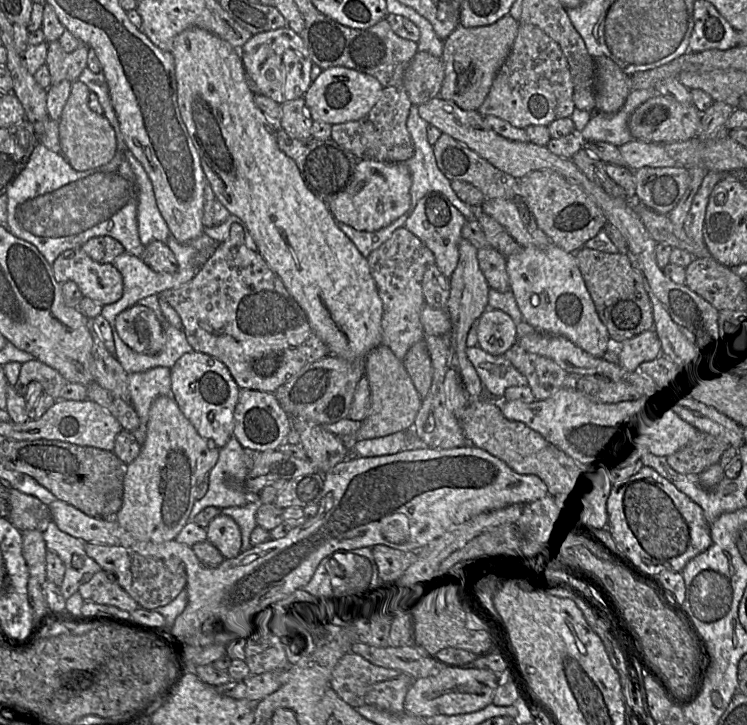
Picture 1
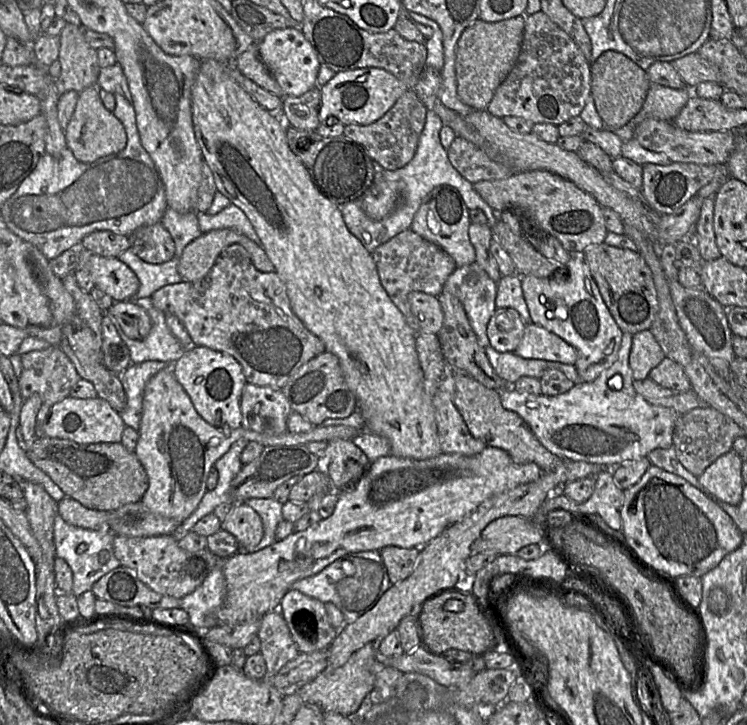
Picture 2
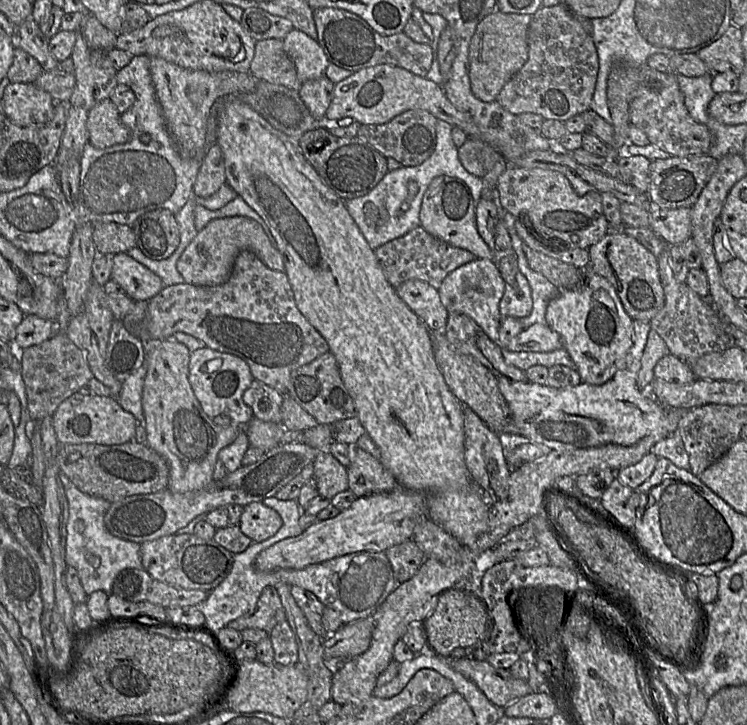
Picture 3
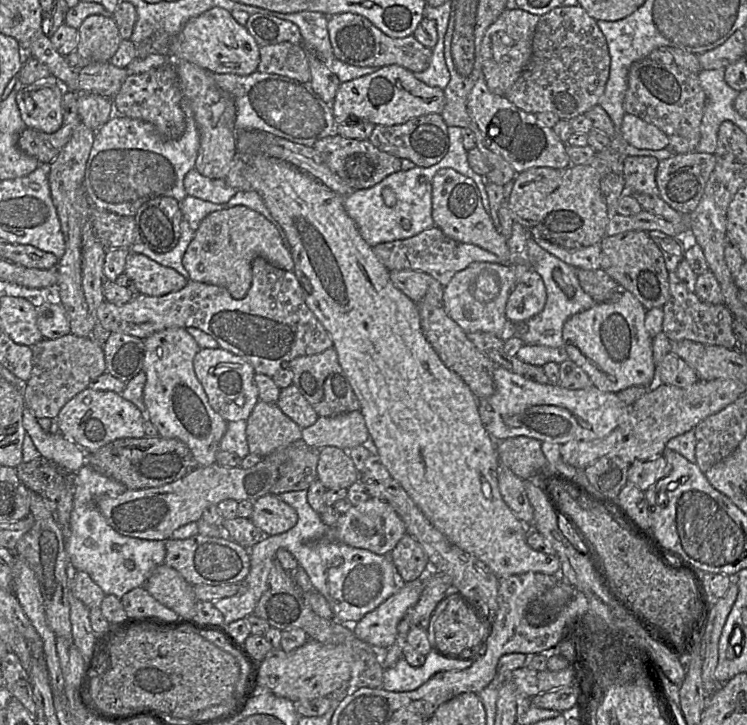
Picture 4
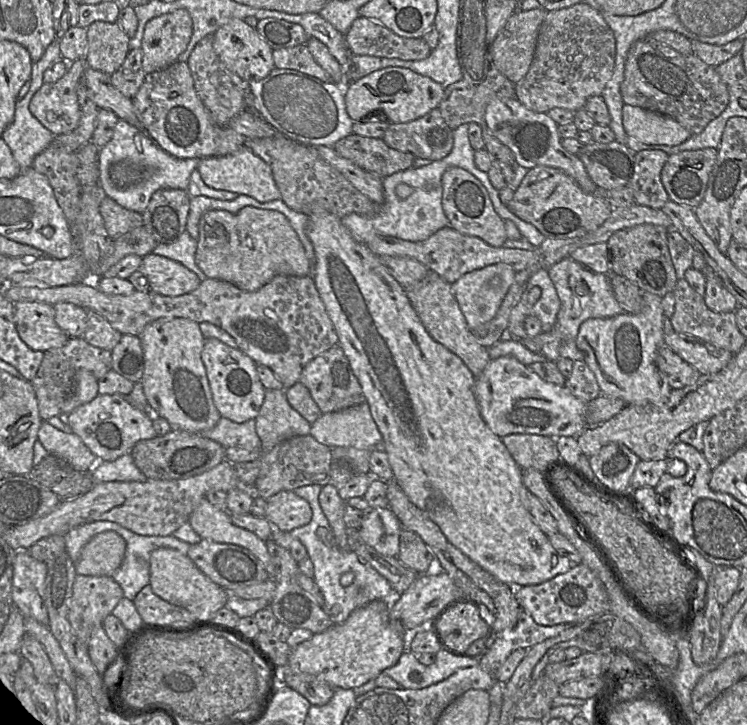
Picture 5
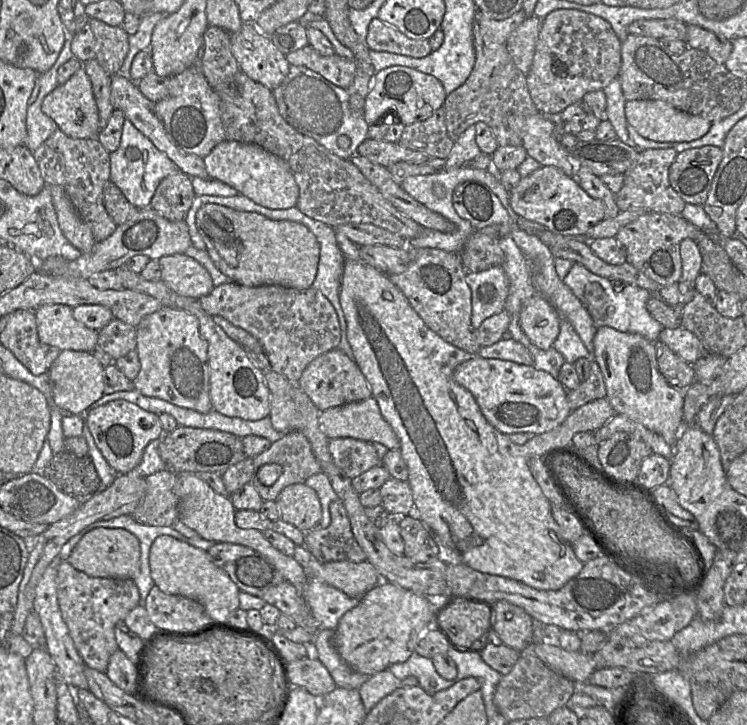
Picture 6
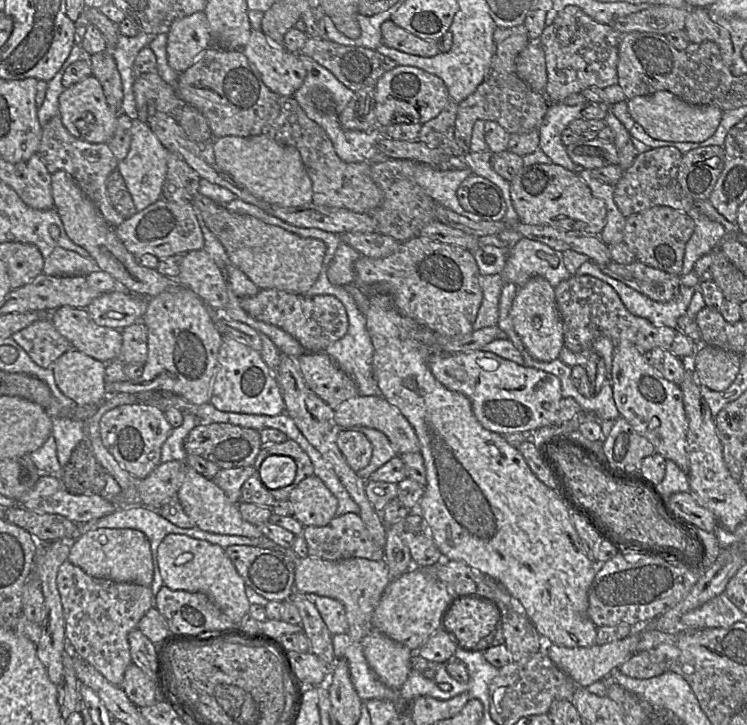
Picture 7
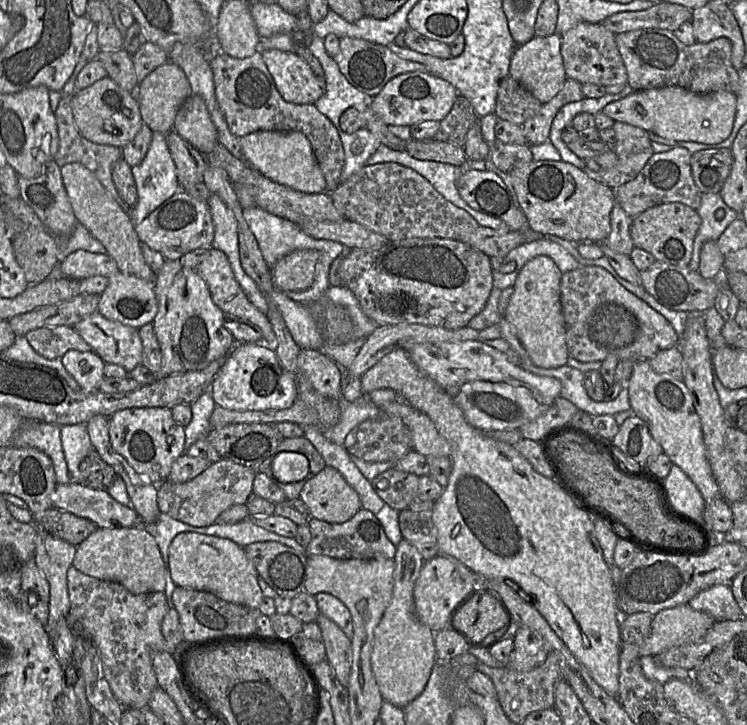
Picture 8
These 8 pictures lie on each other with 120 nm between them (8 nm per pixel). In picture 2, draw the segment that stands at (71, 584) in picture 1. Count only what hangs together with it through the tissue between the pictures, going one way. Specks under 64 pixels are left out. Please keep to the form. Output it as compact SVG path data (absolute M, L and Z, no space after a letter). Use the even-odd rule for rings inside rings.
M56 515L53 524L53 541L56 557L64 559L73 573L72 595L79 597L91 590L93 584L109 571L121 566L113 551L115 534L109 528L84 529L66 523Z

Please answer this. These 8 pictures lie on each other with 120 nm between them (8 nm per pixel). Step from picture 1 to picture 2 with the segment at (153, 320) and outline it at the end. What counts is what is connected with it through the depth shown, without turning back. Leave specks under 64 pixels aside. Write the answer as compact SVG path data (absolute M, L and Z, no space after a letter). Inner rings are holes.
M115 301L109 309L117 319L122 331L129 338L142 339L150 332L150 316L135 301Z

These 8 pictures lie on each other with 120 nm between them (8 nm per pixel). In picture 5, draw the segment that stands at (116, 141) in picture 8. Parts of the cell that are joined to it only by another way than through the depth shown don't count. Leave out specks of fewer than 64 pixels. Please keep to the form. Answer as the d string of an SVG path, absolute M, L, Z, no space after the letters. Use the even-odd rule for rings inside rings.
M84 59L68 62L68 71L58 81L44 83L29 102L33 116L55 136L73 131L81 111L77 87L87 63Z

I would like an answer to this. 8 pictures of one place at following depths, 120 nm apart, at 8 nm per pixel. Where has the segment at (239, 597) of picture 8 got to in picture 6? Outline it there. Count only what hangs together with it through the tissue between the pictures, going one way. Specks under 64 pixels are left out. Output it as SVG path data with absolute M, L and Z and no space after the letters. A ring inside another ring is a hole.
M162 535L151 545L149 566L155 586L166 594L184 596L200 602L212 620L227 622L228 615L239 608L239 588L223 569L213 563L205 550Z

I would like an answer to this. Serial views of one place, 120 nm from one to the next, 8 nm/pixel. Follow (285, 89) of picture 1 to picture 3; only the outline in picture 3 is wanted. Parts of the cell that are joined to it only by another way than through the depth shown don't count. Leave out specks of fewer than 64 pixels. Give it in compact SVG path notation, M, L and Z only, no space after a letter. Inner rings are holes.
M293 29L283 38L283 48L293 61L297 77L302 83L325 75L329 61L317 40L312 39L299 30Z

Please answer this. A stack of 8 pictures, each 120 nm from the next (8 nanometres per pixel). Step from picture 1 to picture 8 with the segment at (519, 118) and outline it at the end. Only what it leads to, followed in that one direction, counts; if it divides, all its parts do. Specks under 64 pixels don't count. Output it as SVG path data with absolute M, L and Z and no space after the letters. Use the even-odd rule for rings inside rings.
M581 22L561 35L561 55L567 78L602 86L626 84L627 70L615 40L616 34L601 23Z

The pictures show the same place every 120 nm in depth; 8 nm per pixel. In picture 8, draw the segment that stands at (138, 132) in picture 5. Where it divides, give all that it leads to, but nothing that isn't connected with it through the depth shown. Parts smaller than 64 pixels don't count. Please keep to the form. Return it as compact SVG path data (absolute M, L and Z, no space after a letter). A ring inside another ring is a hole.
M153 131L148 152L143 161L132 167L132 174L136 182L138 201L130 210L131 220L135 225L140 224L151 212L180 191L175 163L167 146L166 135Z

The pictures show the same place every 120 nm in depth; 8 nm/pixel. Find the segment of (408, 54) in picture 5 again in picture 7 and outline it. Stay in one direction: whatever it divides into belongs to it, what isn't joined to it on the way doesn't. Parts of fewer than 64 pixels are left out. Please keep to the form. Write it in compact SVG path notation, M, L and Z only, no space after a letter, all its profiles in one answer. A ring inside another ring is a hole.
M391 20L383 22L381 33L382 45L390 48L422 57L433 57L440 53L437 41L419 38Z

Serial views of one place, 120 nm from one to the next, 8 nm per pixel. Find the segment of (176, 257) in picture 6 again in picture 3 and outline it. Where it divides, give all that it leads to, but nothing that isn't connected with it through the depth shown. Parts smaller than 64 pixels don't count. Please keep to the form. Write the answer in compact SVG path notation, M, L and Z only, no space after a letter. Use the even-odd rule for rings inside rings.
M127 252L116 253L112 256L112 270L110 280L120 287L120 290L128 295L133 301L148 301L158 294L163 288L161 278L147 267L130 257Z

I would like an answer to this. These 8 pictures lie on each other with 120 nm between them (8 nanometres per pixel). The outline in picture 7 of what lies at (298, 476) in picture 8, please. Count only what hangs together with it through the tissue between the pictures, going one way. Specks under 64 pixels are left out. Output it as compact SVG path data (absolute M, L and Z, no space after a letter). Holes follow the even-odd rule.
M283 455L269 457L253 476L269 489L290 485L296 476L297 466L293 458Z

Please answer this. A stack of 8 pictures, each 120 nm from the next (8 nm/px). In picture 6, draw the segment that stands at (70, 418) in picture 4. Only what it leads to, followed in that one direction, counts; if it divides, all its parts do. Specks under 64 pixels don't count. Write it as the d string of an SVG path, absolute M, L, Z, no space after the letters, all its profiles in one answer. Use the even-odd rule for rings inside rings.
M123 399L93 408L83 417L98 449L118 474L133 470L140 463L146 446L153 440L161 439L164 434L158 414Z

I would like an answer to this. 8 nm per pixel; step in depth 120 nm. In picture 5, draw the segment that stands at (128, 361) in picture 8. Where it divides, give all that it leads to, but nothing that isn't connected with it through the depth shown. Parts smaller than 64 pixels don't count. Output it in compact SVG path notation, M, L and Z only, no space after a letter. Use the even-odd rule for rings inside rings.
M39 301L14 302L20 338L33 350L46 351L65 345L70 338L55 322L53 305Z

